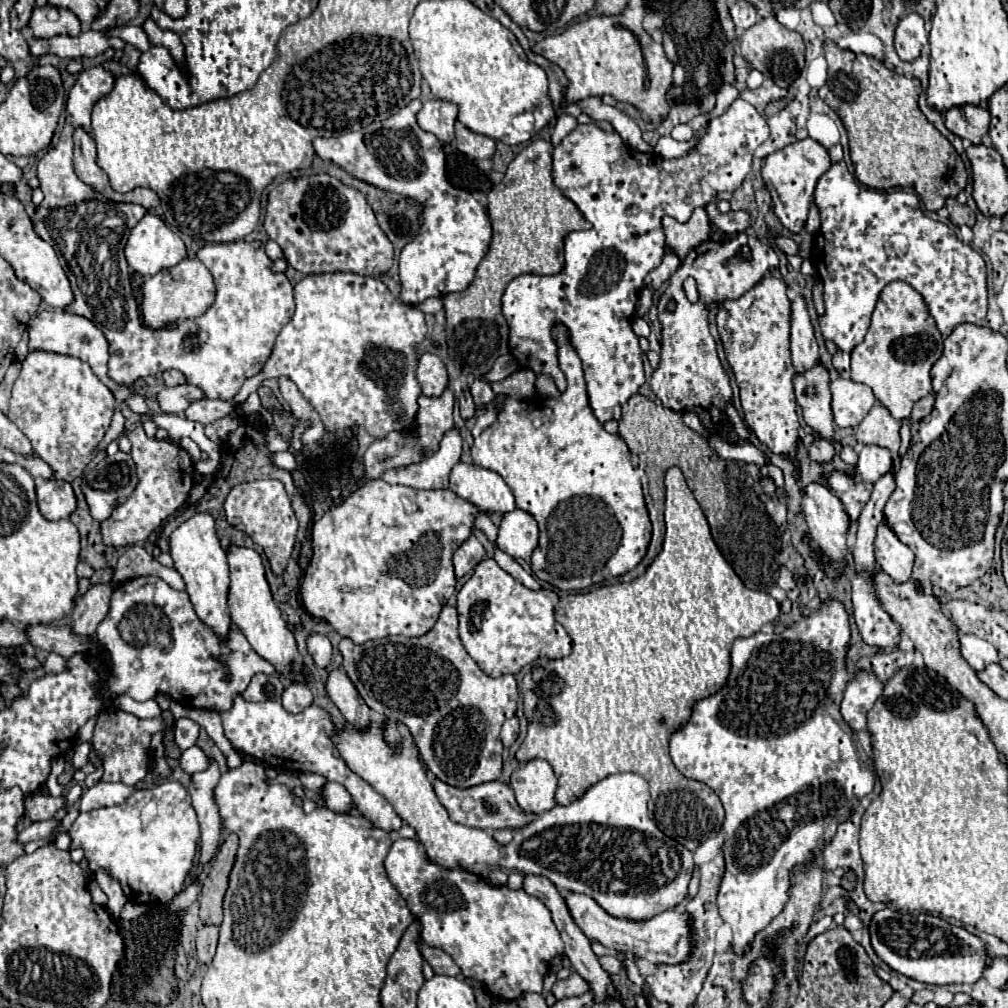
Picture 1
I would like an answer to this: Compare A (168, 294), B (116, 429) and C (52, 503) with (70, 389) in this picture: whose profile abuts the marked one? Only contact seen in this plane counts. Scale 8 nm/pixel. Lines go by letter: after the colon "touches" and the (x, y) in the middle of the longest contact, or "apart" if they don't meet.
A: apart
B: touches (106, 431)
C: touches (62, 480)

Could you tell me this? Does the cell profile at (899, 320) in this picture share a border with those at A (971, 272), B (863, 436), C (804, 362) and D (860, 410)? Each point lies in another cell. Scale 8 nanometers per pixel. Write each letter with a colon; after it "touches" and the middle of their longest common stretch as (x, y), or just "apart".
A: touches (917, 293)
B: touches (888, 411)
C: apart
D: touches (864, 384)

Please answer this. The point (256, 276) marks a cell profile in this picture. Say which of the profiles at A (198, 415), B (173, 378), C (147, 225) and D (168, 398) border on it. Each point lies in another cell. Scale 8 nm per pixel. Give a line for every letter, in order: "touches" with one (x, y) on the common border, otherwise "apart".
A: touches (218, 398)
B: touches (178, 370)
C: touches (126, 241)
D: touches (197, 386)

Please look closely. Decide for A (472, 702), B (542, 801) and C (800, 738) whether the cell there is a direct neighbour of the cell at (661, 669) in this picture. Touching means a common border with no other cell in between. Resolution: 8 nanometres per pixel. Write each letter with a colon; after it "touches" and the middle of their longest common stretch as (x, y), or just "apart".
A: touches (519, 693)
B: touches (552, 770)
C: touches (690, 717)

